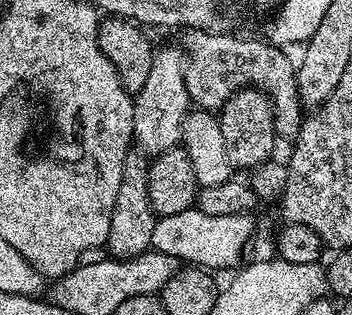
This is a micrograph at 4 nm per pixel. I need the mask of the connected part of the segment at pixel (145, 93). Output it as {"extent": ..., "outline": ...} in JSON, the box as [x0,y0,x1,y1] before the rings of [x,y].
{"extent":[132,46,190,156],"outline":[[[164,46],[152,55],[152,67],[146,84],[134,96],[134,132],[132,137],[140,153],[155,156],[170,148],[181,145],[182,124],[190,113],[190,99],[184,64],[186,54],[183,49],[175,50],[172,46]]]}

